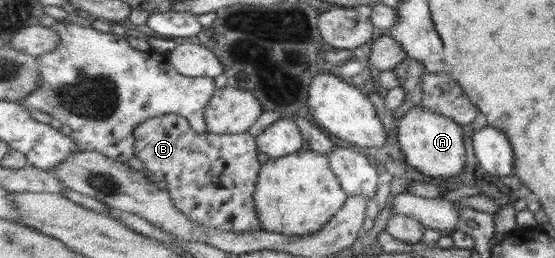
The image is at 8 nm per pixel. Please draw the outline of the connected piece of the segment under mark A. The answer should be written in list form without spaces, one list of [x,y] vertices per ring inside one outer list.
[[[421,104],[411,107],[398,122],[398,143],[409,168],[422,173],[425,178],[450,179],[463,173],[467,150],[461,124],[445,115],[433,113]]]

